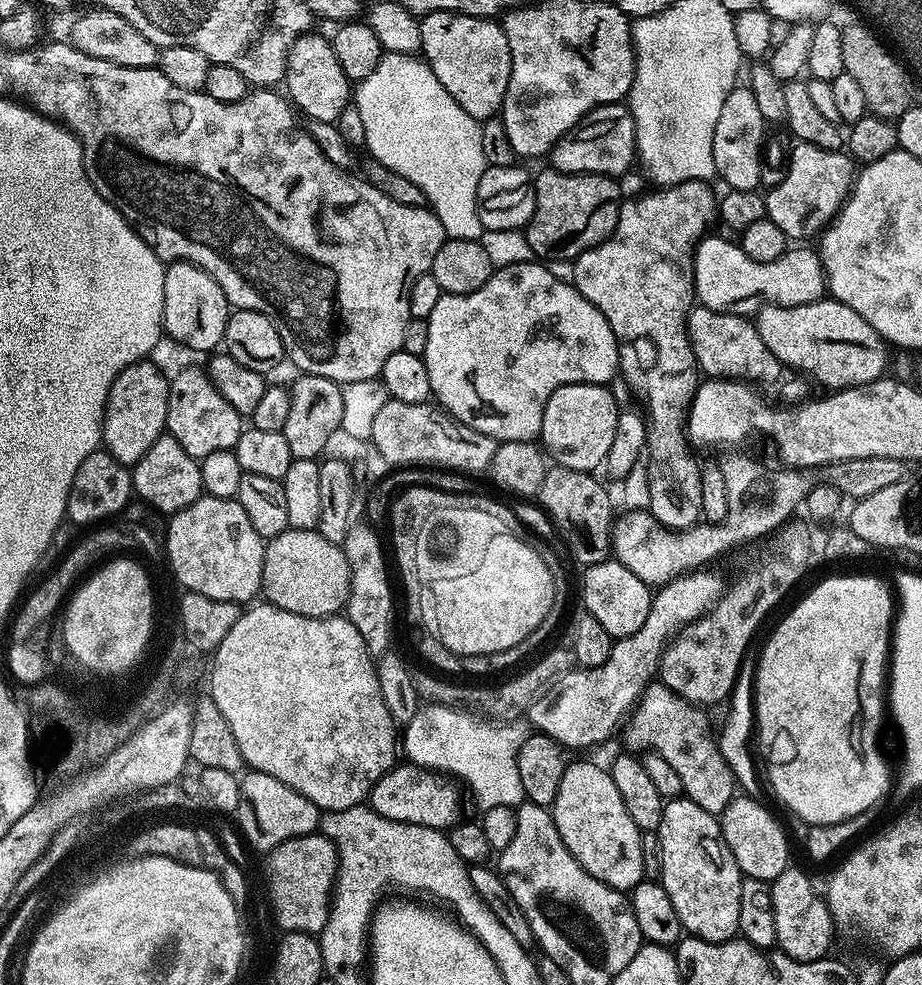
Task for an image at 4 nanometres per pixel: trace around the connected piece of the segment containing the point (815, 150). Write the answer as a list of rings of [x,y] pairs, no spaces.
[[[797,143],[795,147],[796,149],[793,152],[791,149],[790,155],[787,157],[782,182],[778,182],[778,186],[767,189],[764,201],[768,211],[767,219],[772,220],[774,226],[778,226],[778,230],[782,230],[782,234],[788,236],[789,241],[804,242],[807,241],[804,240],[807,236],[814,235],[813,237],[815,237],[817,234],[823,233],[824,229],[835,220],[836,213],[840,211],[840,207],[844,205],[845,200],[852,192],[858,168],[847,151],[826,150],[813,144],[801,143]]]

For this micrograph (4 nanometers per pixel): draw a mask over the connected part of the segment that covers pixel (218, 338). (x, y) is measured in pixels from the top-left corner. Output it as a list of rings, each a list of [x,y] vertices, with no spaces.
[[[172,262],[164,269],[164,330],[167,339],[177,340],[192,352],[212,354],[223,345],[230,305],[222,286],[197,264]]]

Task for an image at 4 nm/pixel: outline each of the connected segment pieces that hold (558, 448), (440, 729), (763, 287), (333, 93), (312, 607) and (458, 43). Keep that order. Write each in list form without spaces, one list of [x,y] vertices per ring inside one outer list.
[[[563,384],[550,394],[546,410],[542,410],[542,430],[538,440],[543,451],[552,456],[557,465],[579,472],[595,473],[603,465],[606,454],[610,454],[610,445],[614,443],[614,430],[618,430],[618,418],[622,411],[612,397],[611,387],[602,384]]]
[[[427,703],[405,725],[402,750],[403,753],[405,750],[405,757],[411,763],[442,771],[460,779],[466,786],[468,784],[479,809],[502,805],[517,807],[526,798],[522,790],[522,778],[519,777],[518,754],[535,734],[536,727],[526,716],[494,723],[459,709]]]
[[[709,234],[696,245],[696,300],[715,312],[745,318],[758,313],[765,304],[796,307],[823,300],[826,281],[820,253],[804,247],[808,246],[789,247],[782,258],[774,258],[774,262],[754,262],[754,258],[746,258],[739,243],[732,241],[731,244],[720,236]]]
[[[301,34],[288,51],[287,95],[301,113],[304,111],[308,115],[309,121],[335,124],[338,114],[342,114],[342,110],[350,103],[350,82],[342,66],[338,66],[338,58],[334,56],[331,39],[327,35],[312,35]]]
[[[287,528],[264,545],[264,582],[262,596],[275,608],[290,614],[302,614],[306,618],[337,615],[347,605],[350,590],[350,566],[343,547],[334,542],[326,542],[322,534],[315,530]]]
[[[431,12],[420,20],[422,30],[422,46],[420,52],[423,59],[434,70],[438,82],[446,86],[446,94],[470,114],[470,118],[481,122],[493,119],[504,107],[506,86],[510,86],[512,73],[512,55],[510,42],[506,42],[503,27],[495,19],[487,16],[467,16],[461,12]]]

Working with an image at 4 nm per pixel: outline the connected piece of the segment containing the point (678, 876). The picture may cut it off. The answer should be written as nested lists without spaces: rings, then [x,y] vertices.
[[[669,800],[662,810],[658,835],[662,858],[659,883],[670,894],[674,910],[678,910],[681,929],[687,935],[715,944],[733,939],[740,930],[738,898],[742,894],[742,866],[726,846],[719,819],[693,800]]]

